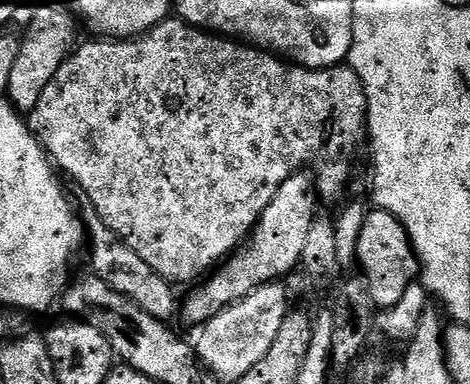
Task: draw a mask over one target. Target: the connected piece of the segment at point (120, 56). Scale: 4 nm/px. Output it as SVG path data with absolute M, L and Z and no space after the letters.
M179 18L163 20L142 36L92 39L96 40L90 41L89 44L81 43L72 55L67 56L62 62L58 74L50 78L46 90L42 90L38 106L30 113L30 124L54 161L55 167L69 181L72 179L80 183L81 190L88 195L87 203L96 207L106 226L112 228L120 239L162 278L169 282L192 279L195 281L209 270L215 269L221 261L241 247L242 241L260 221L266 206L270 206L270 198L274 198L278 186L282 186L282 182L286 182L286 178L290 178L296 172L303 172L309 166L314 169L321 201L336 200L347 190L348 183L352 180L352 167L356 164L356 155L369 139L368 99L364 83L354 69L347 66L302 68L271 51L249 46L239 39L223 34L213 34L203 28L193 28L191 24Z

